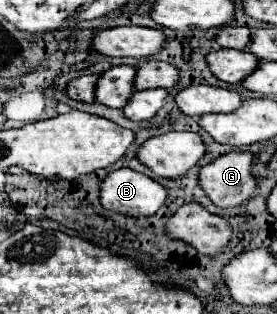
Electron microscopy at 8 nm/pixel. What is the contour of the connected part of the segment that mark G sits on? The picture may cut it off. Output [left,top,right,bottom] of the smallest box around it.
[199,150,257,208]

